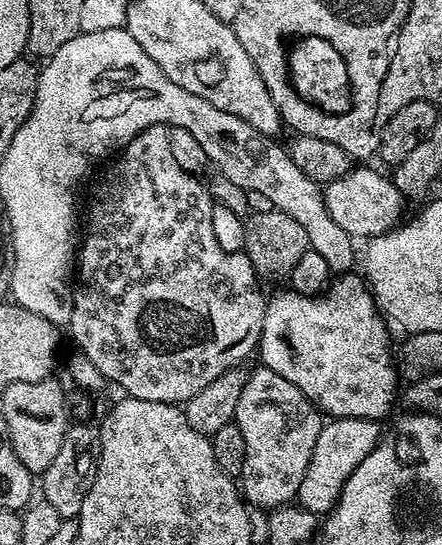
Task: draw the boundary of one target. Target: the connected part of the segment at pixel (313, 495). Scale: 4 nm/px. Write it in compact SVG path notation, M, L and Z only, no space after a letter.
M337 417L329 420L318 435L318 443L314 443L314 455L310 455L310 467L306 467L306 475L302 475L302 483L296 492L298 504L311 513L324 515L335 506L340 499L340 492L346 479L374 451L374 447L382 440L380 421L367 421L357 417Z

